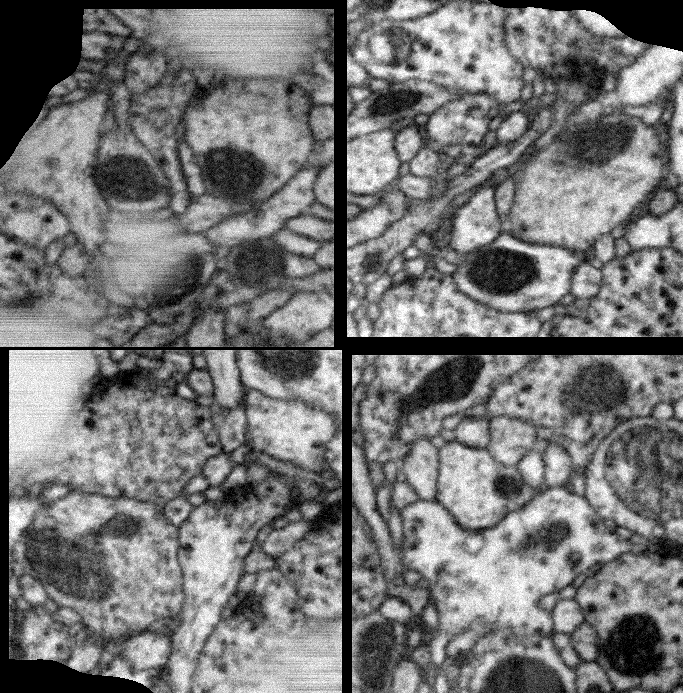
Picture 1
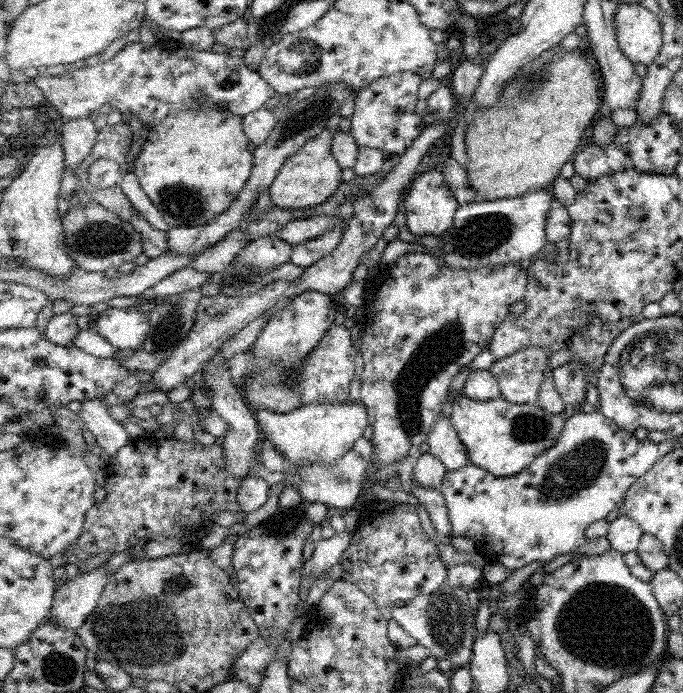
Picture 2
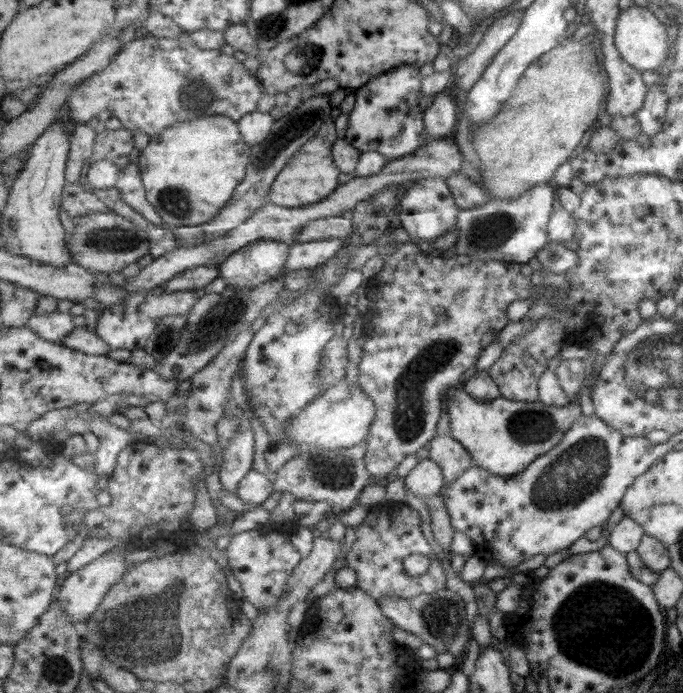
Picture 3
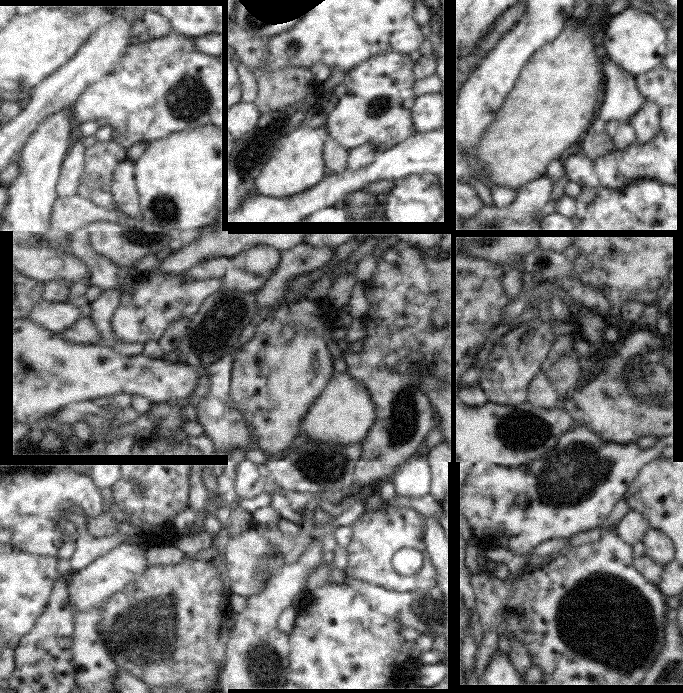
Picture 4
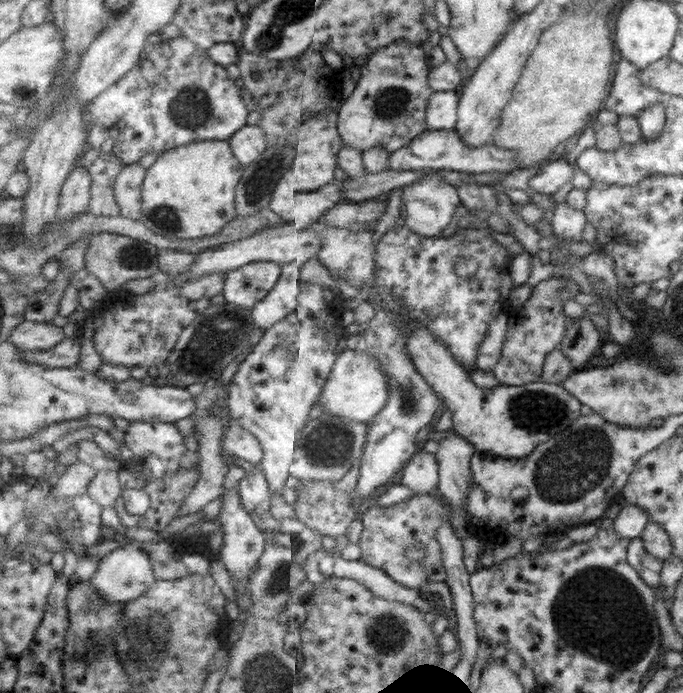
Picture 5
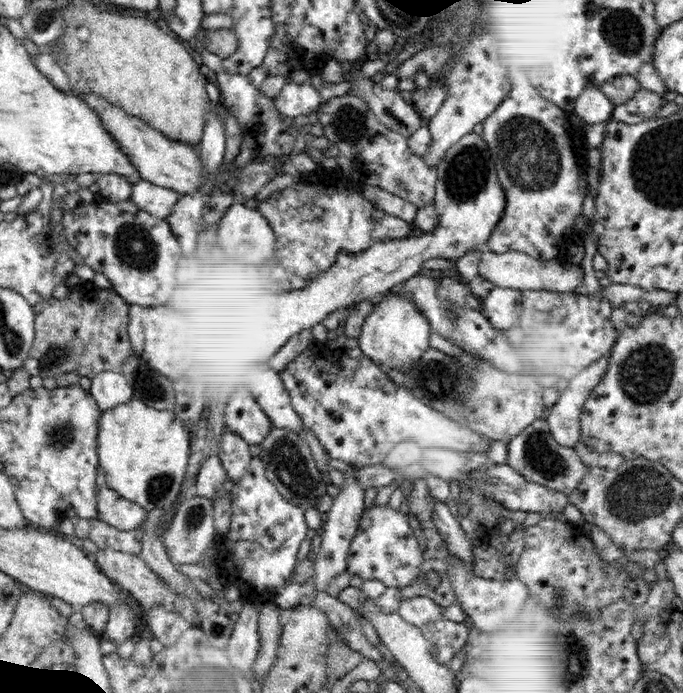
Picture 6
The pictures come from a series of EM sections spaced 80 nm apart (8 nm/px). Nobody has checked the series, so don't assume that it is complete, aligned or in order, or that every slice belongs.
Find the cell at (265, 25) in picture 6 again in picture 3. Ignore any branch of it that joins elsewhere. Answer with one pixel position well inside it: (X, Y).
(679, 147)

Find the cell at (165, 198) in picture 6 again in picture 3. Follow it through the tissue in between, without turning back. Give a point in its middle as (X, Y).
(441, 118)

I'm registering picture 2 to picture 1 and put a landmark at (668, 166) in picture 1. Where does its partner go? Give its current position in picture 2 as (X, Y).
(598, 88)

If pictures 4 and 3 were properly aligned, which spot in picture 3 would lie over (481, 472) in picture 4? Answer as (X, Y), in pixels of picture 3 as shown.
(477, 480)

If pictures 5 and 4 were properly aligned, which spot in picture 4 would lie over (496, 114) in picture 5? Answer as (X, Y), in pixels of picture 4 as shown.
(488, 127)

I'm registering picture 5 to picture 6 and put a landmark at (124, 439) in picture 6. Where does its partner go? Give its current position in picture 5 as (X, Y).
(200, 172)

